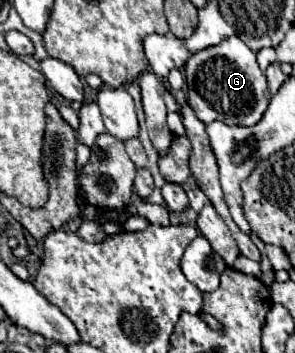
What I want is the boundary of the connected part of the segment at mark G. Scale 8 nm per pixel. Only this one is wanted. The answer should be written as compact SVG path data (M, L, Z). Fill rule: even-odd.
M235 35L191 55L185 65L185 77L189 105L205 125L213 121L225 125L255 125L271 101L267 79L257 65L255 53Z

